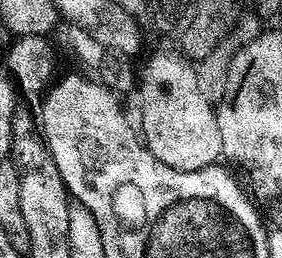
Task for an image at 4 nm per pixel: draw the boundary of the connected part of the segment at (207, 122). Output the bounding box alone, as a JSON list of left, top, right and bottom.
[139,54,222,172]

